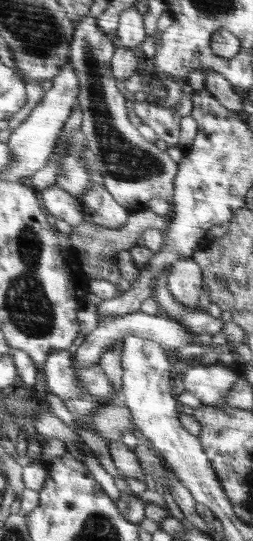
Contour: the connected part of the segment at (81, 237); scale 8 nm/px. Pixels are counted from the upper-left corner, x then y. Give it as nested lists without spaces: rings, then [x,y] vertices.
[[[147,207],[142,211],[130,212],[127,222],[116,229],[97,225],[88,215],[85,215],[83,221],[72,228],[69,243],[71,243],[71,248],[75,250],[75,257],[82,269],[85,280],[107,280],[118,286],[118,282],[121,282],[122,277],[117,266],[118,254],[128,252],[129,248],[140,244],[145,229],[157,229],[167,232],[167,228],[169,228],[169,216],[159,216]]]

